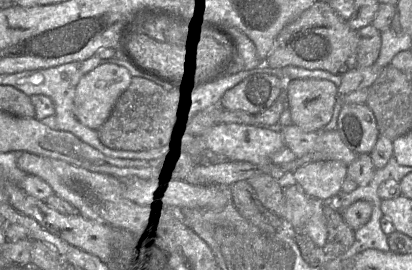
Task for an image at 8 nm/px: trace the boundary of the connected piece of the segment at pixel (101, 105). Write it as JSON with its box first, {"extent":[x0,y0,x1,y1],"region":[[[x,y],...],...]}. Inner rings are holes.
{"extent":[73,61,131,130],"region":[[[103,61],[78,81],[73,114],[83,125],[96,130],[109,117],[118,97],[128,88],[131,74],[124,66]]]}

